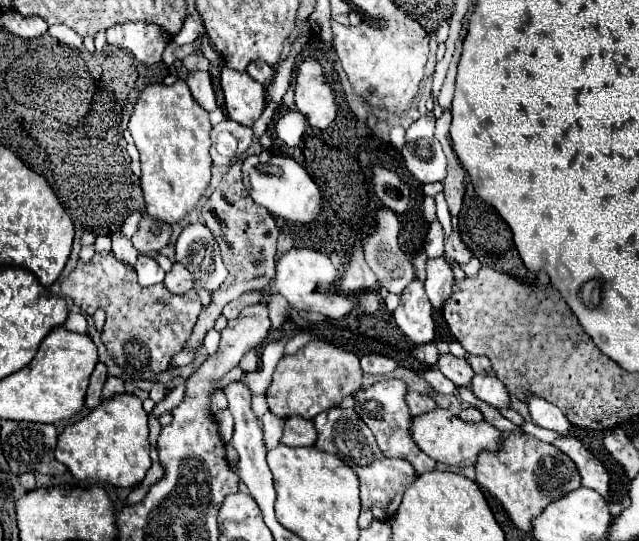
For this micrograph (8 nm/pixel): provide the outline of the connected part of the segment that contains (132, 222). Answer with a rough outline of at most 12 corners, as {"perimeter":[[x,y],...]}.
{"perimeter":[[130,214],[121,226],[121,234],[131,238],[142,214]]}

